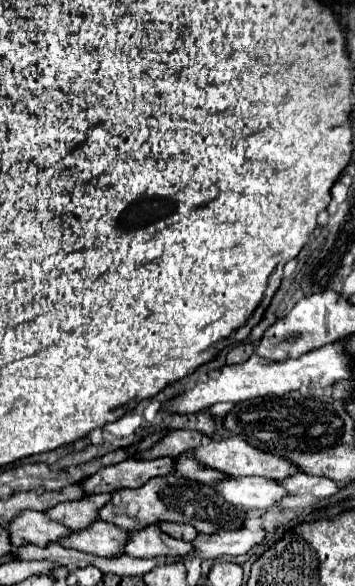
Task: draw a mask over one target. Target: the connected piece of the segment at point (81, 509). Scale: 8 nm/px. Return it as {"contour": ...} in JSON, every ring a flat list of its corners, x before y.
{"contour":[[96,494,78,502,60,502,58,506,54,506,54,510,48,510,46,514,56,522,62,522,70,530,84,530,98,520,98,510,108,502,110,494]]}

